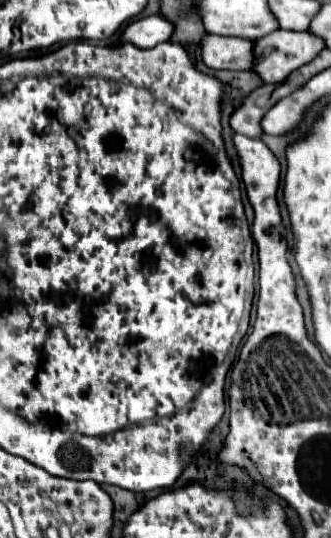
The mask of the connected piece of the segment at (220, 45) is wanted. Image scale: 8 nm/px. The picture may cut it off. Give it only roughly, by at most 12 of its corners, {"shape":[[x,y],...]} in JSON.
{"shape":[[204,35],[210,69],[252,69],[252,41]]}

